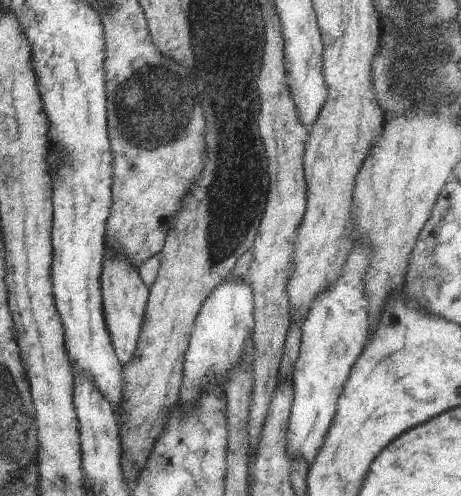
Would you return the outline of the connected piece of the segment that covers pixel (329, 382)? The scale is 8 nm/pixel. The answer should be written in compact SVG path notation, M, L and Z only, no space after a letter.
M357 248L347 254L343 274L335 282L331 290L321 294L309 308L305 324L301 328L301 344L299 358L293 370L293 404L287 424L287 456L291 462L303 460L307 470L315 462L321 446L325 442L325 434L331 428L333 416L337 412L337 398L343 392L345 380L363 352L367 344L369 332L369 300L363 292L363 274L367 268L367 252L365 248Z

